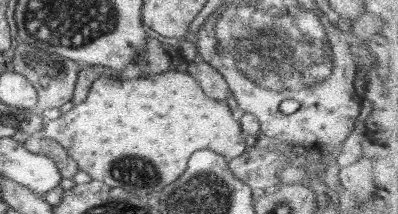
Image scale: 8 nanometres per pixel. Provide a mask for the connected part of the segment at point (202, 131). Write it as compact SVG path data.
M169 71L143 79L105 73L92 83L87 97L79 105L57 119L49 120L38 135L61 144L76 161L78 169L85 171L92 180L142 197L147 195L147 191L155 191L145 187L165 187L173 183L187 169L193 151L209 148L229 160L245 151L240 123L233 118L226 100L209 97L191 75Z

